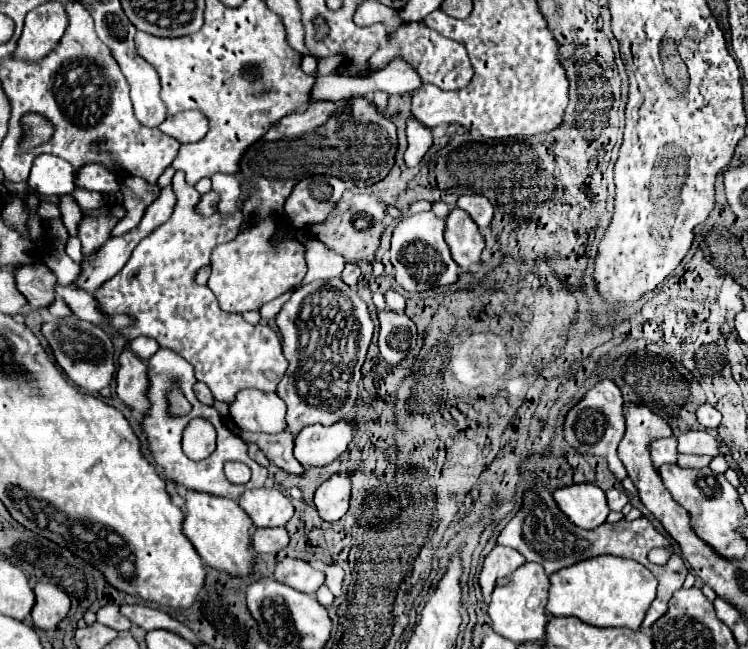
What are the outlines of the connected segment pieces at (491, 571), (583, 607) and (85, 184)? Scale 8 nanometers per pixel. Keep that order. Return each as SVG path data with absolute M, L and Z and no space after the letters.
M496 546L486 556L484 566L482 566L482 572L478 576L478 584L480 584L480 590L482 590L484 600L490 598L496 580L512 574L524 562L526 560L524 560L524 556L520 556L520 552L516 552L512 548L506 548L506 546Z
M602 554L550 574L546 608L552 616L576 616L592 626L624 626L638 630L650 602L656 596L656 586L658 580L644 564L622 556Z
M88 162L80 166L76 170L74 184L76 188L82 188L82 190L96 190L96 192L106 192L106 194L120 190L118 174L114 174L108 166L100 162Z

